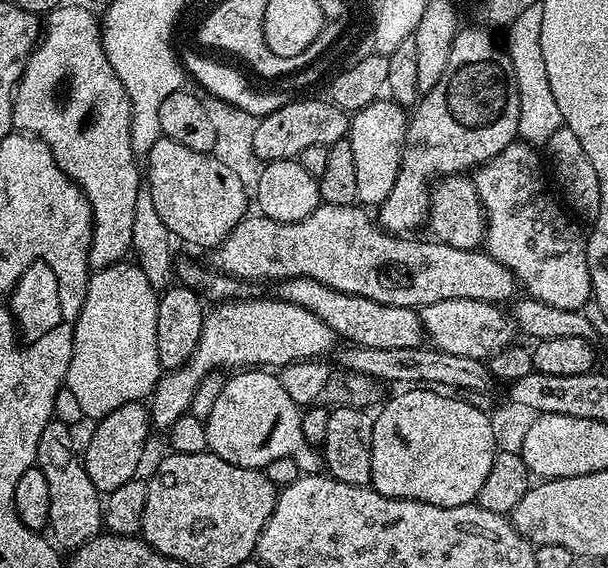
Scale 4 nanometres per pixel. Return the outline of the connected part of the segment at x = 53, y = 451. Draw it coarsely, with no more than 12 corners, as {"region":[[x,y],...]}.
{"region":[[52,419],[35,465],[49,483],[50,536],[74,551],[100,536],[101,494],[72,426]]}

